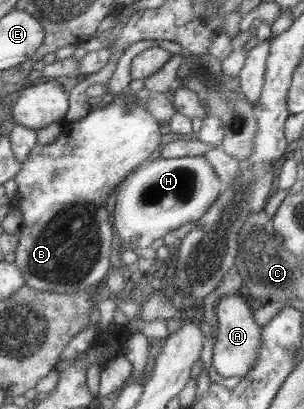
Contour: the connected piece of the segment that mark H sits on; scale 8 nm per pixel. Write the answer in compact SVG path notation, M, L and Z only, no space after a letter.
M154 155L122 178L114 190L116 203L111 226L124 247L138 251L150 246L156 238L163 238L171 230L203 216L223 186L202 155L172 159Z

